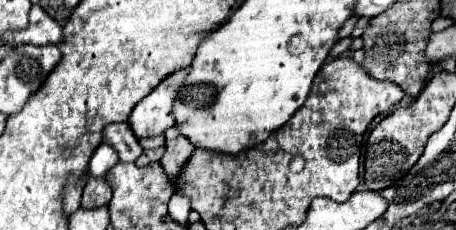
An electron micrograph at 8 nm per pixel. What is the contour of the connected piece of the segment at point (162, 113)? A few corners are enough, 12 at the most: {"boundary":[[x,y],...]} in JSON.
{"boundary":[[187,69],[169,75],[135,105],[137,139],[173,127],[171,107]]}

